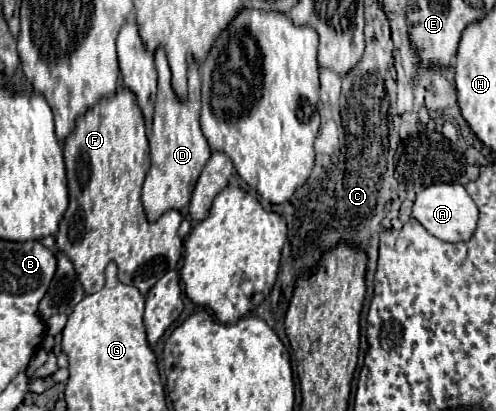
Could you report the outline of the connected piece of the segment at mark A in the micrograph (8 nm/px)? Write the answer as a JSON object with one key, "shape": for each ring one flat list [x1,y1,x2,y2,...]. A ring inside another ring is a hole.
{"shape":[[432,184,416,196,412,216,432,236,436,236,444,242,460,242,460,240,468,240,474,234,476,222,478,222,478,206,468,196,468,192,462,184]]}

